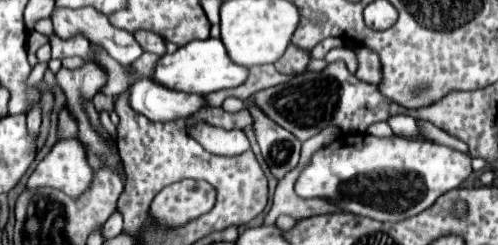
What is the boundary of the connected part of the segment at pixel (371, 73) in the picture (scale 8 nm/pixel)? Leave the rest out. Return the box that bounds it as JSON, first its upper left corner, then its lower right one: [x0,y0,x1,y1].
[354,45,382,83]

